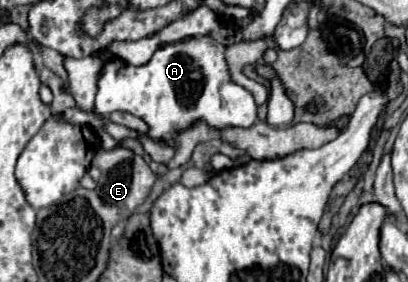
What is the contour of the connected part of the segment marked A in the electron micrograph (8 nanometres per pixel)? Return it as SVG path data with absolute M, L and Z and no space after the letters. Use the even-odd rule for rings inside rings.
M191 37L157 49L151 61L141 67L113 59L101 71L93 113L127 111L137 115L151 127L147 135L155 141L167 135L175 137L197 121L207 121L217 129L249 127L257 121L255 99L245 87L231 83L223 51L225 47L213 37Z

